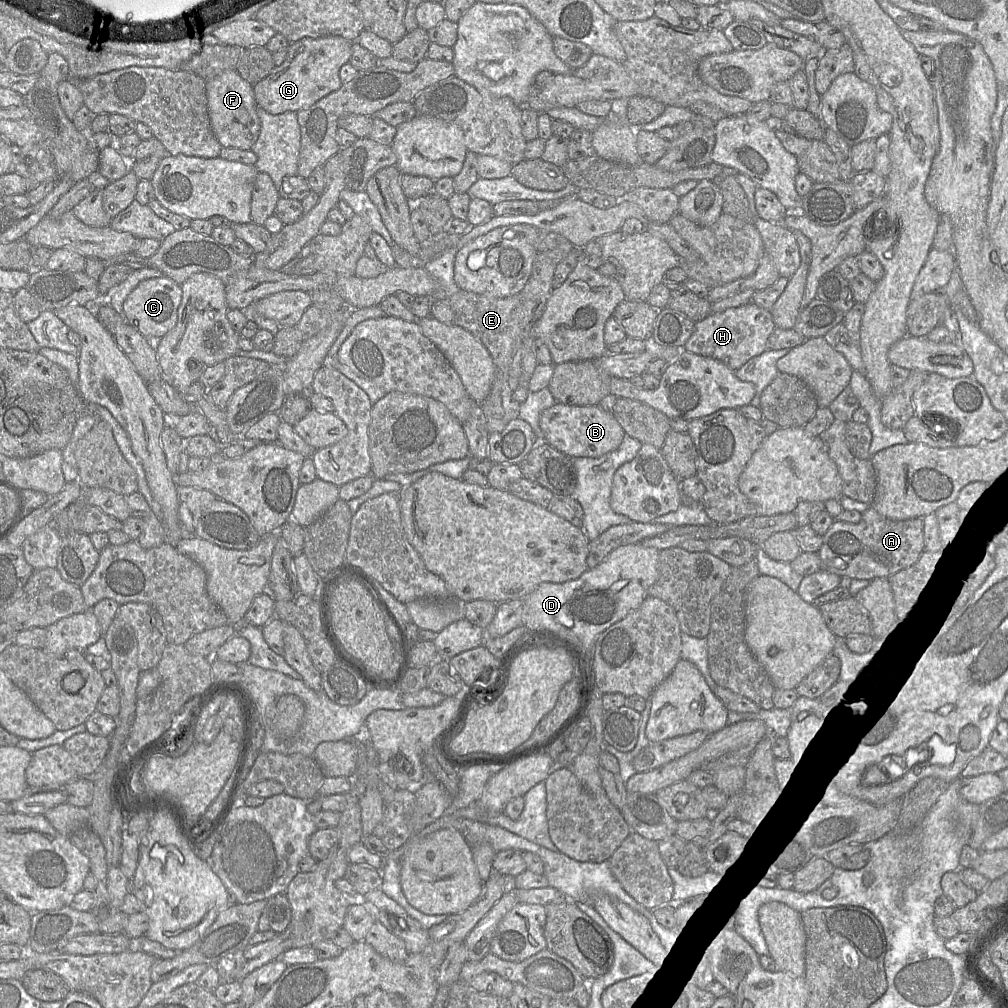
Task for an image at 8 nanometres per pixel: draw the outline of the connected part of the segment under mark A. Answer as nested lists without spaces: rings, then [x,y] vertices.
[[[869,506],[858,523],[849,523],[835,519],[823,536],[823,544],[818,551],[822,560],[822,570],[852,579],[872,580],[890,575],[913,565],[924,551],[924,530],[922,518],[892,520],[880,515]]]

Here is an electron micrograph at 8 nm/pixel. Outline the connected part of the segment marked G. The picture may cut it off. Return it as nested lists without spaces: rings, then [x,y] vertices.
[[[339,36],[303,38],[290,43],[285,61],[253,86],[257,106],[273,115],[298,112],[337,91],[342,85],[340,68],[349,62],[352,46],[353,42]]]

